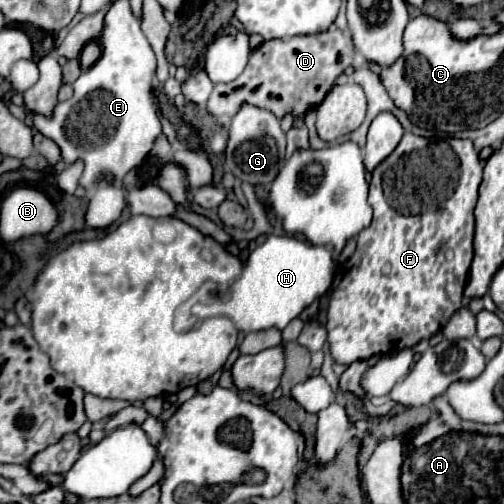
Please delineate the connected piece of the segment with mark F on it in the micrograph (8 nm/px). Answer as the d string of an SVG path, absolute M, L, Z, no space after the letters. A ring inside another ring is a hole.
M405 133L395 151L373 169L369 183L373 221L357 235L357 249L335 273L329 295L325 327L331 355L337 363L351 365L359 359L371 359L373 355L413 347L421 339L429 339L441 331L449 317L463 305L463 287L473 261L473 207L481 177L483 163L471 139L445 139L431 143L427 137L413 133ZM441 241L447 245L441 255L435 255L433 249Z

